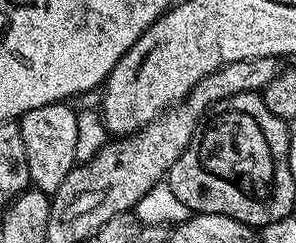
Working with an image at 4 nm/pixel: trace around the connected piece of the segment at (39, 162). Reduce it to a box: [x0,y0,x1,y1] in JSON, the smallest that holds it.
[18,102,78,196]

